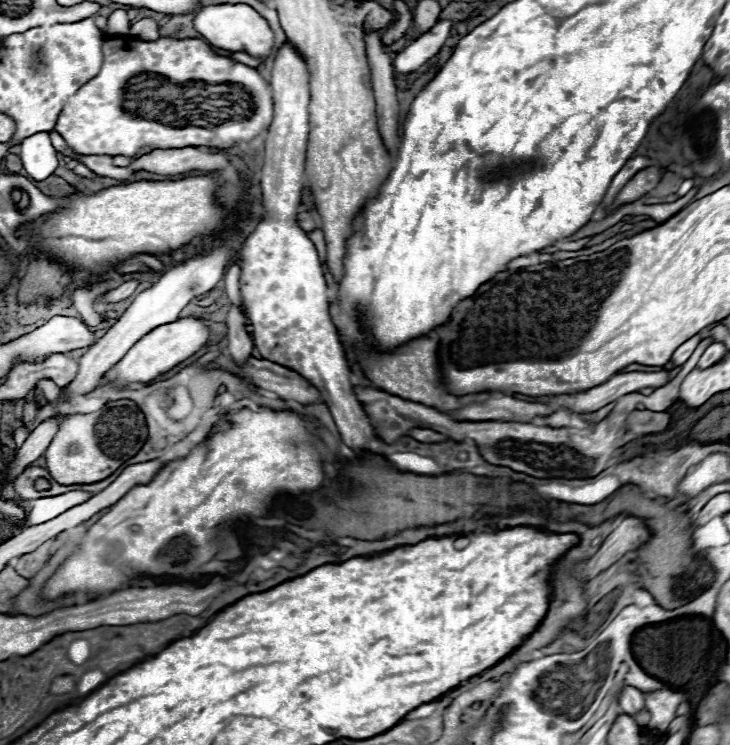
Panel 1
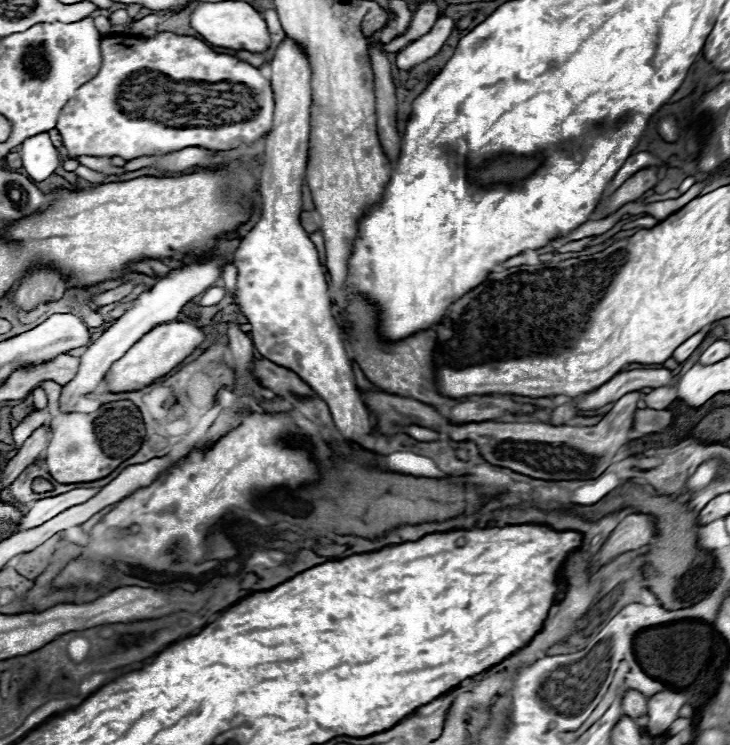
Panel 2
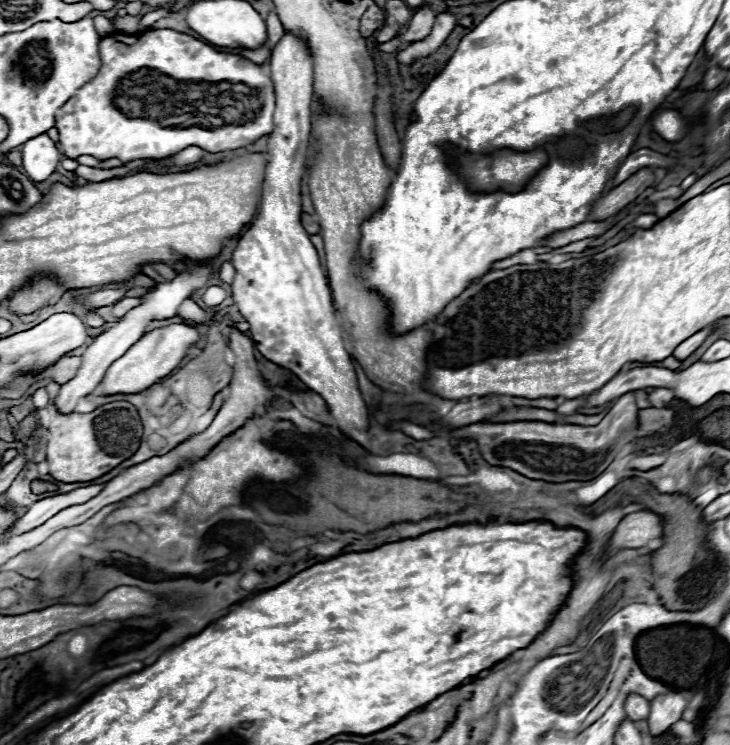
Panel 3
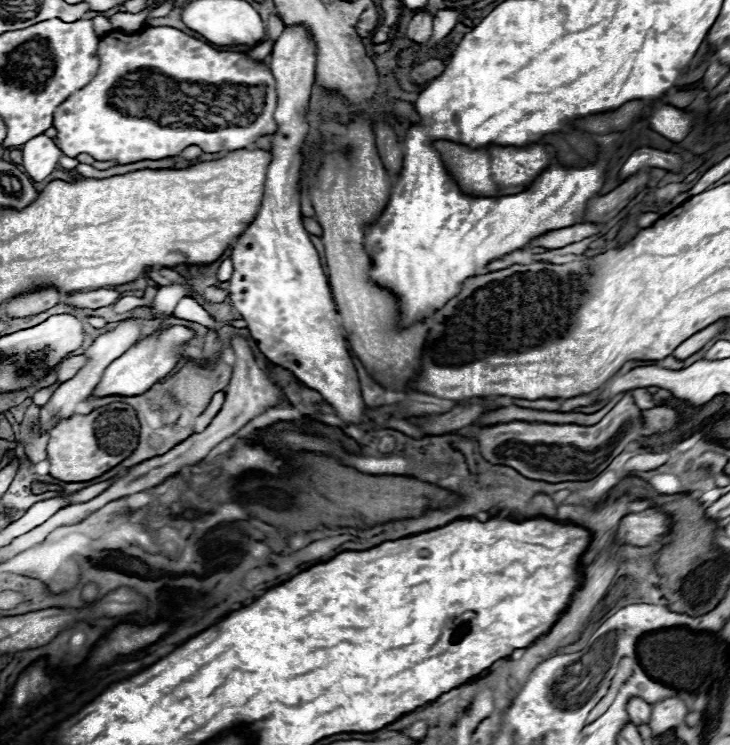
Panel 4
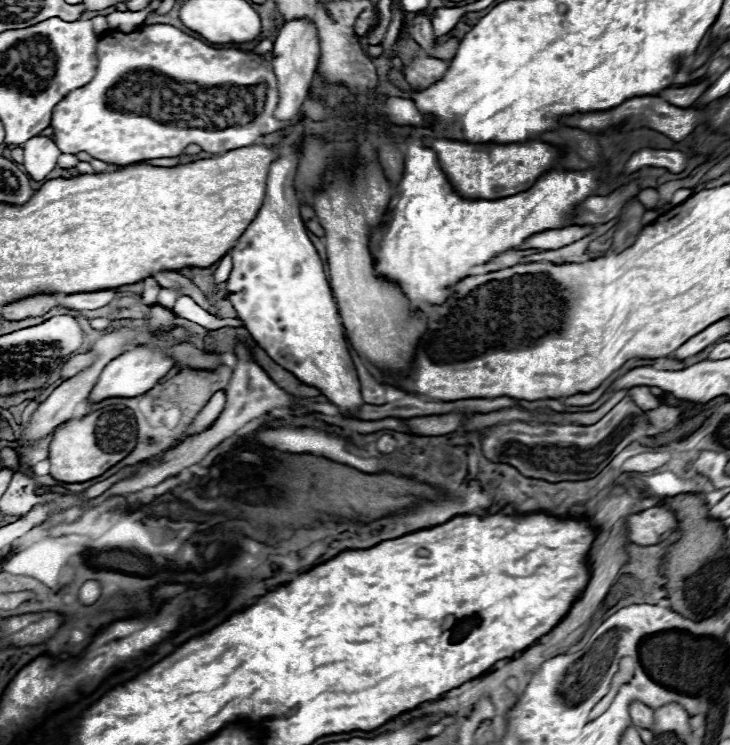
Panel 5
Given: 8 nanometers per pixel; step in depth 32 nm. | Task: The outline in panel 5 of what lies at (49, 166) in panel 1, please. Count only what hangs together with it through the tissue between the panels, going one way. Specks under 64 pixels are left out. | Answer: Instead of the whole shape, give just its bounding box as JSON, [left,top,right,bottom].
[22,136,60,180]

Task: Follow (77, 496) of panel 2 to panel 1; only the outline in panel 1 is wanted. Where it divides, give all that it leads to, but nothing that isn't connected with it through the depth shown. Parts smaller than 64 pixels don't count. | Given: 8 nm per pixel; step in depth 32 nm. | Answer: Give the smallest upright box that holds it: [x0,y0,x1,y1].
[24,490,92,528]

